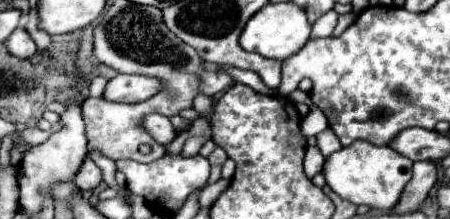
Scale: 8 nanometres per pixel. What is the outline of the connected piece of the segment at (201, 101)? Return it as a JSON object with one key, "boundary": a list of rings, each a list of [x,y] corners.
{"boundary":[[[198,94],[198,96],[196,96],[196,100],[194,100],[194,110],[198,112],[198,116],[200,116],[200,118],[204,118],[206,122],[210,122],[210,118],[208,118],[206,114],[212,110],[212,100],[210,100],[208,96]]]}

